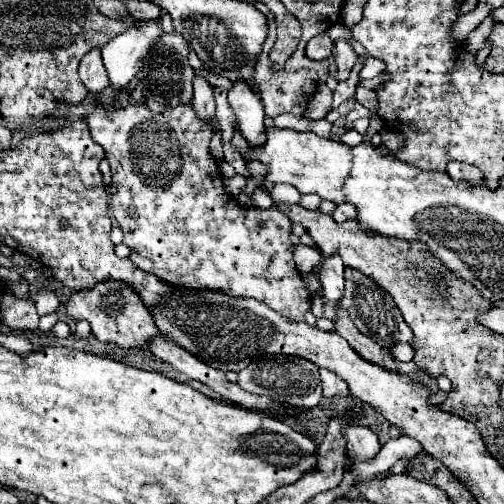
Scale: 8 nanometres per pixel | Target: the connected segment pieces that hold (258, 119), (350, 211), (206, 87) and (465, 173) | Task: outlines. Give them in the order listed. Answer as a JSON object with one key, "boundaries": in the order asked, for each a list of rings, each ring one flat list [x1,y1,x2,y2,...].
{"boundaries":[[[237,79,233,87,229,89,229,105,233,107,237,115,237,127,247,139,247,143,251,143,251,147,263,145,265,143,265,127,263,127,265,113,263,113,263,103,257,91,253,91,253,87,247,81]],[[341,203,341,205,337,205,337,209,335,209,335,213,333,213,333,219,335,219,337,223,343,223,343,221,347,221,347,219,355,219,355,207,351,207,351,203]],[[195,75,195,95,193,95,193,107,197,111,197,115,209,125,211,125,211,117,215,115,215,101,213,101,213,87,207,83,207,79]],[[451,161,447,165,447,173,455,183,471,183,471,185,481,185,483,179,483,171,479,171,475,165,469,163,461,163,461,161]]]}

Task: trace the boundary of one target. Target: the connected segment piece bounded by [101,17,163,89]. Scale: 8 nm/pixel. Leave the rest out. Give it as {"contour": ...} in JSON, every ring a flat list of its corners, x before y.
{"contour":[[127,17,125,21,129,23,129,29,101,49,109,81,117,89,129,85,129,81,143,67,143,59,147,59,151,45,155,45,159,35,163,35,163,25,159,19,135,21,133,17]]}

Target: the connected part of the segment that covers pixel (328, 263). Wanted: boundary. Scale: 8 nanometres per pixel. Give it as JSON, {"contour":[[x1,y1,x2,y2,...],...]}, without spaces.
{"contour":[[325,257,323,263,319,265,317,275,319,281,323,285,323,297,329,303,339,303,343,299,343,291,345,291,345,283,343,283,343,261,341,257]]}

